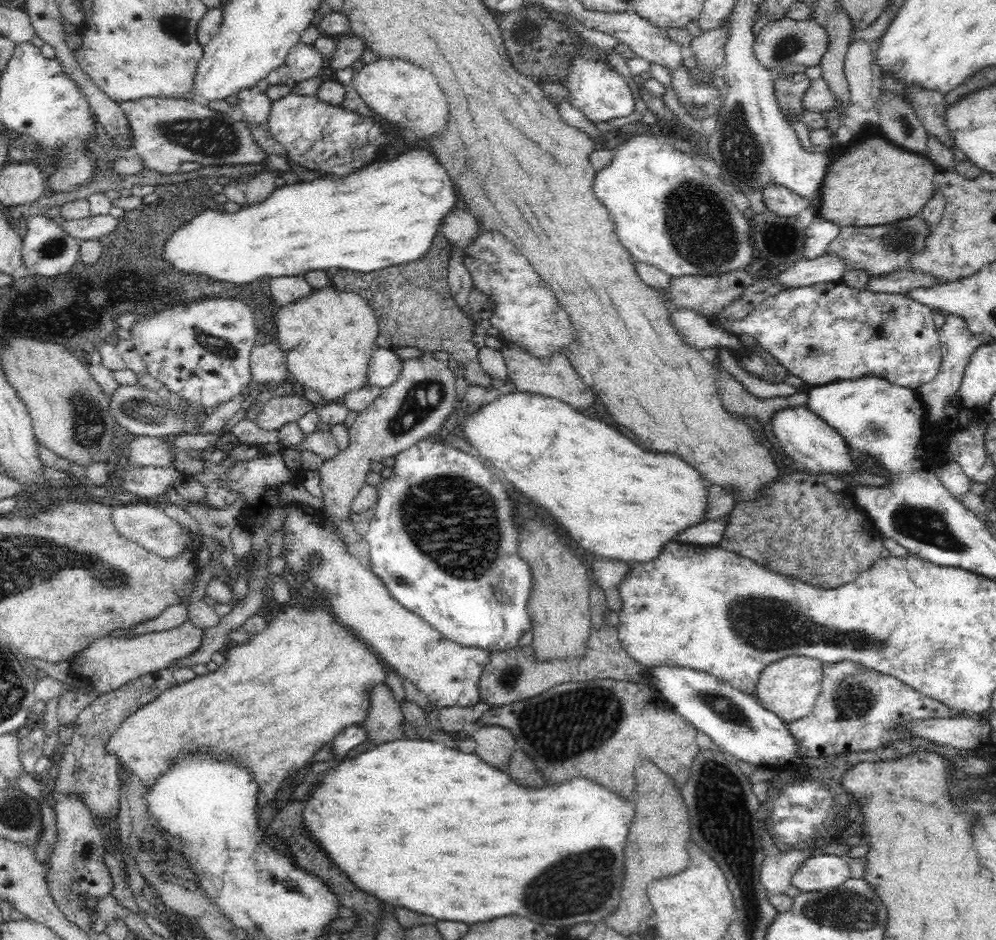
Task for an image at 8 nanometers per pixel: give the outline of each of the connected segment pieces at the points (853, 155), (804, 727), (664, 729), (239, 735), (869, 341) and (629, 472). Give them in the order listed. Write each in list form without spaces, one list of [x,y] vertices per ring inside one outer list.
[[[884,138],[868,140],[828,166],[819,189],[820,210],[817,216],[841,228],[850,225],[862,228],[862,224],[884,225],[894,224],[894,220],[906,220],[906,216],[916,216],[930,202],[930,196],[934,196],[936,174],[933,162],[923,154],[908,154],[908,151],[898,150],[897,146],[892,148],[888,142],[884,142]]]
[[[844,660],[834,663],[834,666],[824,664],[821,690],[813,711],[800,720],[787,723],[787,728],[790,736],[797,740],[797,752],[806,758],[822,758],[822,756],[844,753],[856,753],[863,756],[868,751],[881,752],[885,744],[895,740],[909,738],[907,732],[895,730],[900,723],[916,720],[916,718],[954,718],[956,716],[959,714],[954,713],[949,706],[922,696],[893,676],[886,676],[885,673],[874,672],[869,668],[864,668],[861,664]]]
[[[614,679],[568,681],[553,686],[536,698],[488,709],[475,723],[481,727],[497,725],[510,732],[515,740],[515,750],[528,754],[534,760],[534,766],[542,772],[546,782],[562,784],[564,780],[574,780],[574,776],[586,776],[586,780],[594,780],[594,784],[600,784],[626,801],[631,800],[635,785],[633,772],[638,762],[652,760],[681,789],[690,778],[694,758],[699,752],[694,742],[695,728],[666,704],[648,680],[636,683]]]
[[[288,608],[284,612],[278,612],[276,618],[272,616],[270,626],[262,632],[262,634],[254,635],[252,640],[248,640],[244,646],[233,647],[228,652],[228,662],[221,667],[217,667],[214,672],[206,675],[194,676],[191,680],[184,684],[174,686],[175,688],[162,692],[158,698],[145,707],[138,709],[133,715],[122,722],[122,724],[113,732],[113,735],[106,741],[105,752],[113,753],[117,756],[119,770],[122,770],[124,776],[138,778],[138,784],[146,790],[146,788],[154,788],[154,780],[158,780],[162,776],[162,772],[170,769],[172,764],[178,760],[182,760],[182,756],[186,756],[190,752],[213,752],[213,756],[221,756],[223,760],[234,760],[237,764],[241,764],[243,768],[248,769],[249,775],[253,777],[253,781],[257,784],[257,806],[256,809],[268,806],[270,802],[278,797],[278,792],[284,784],[284,780],[293,776],[296,770],[300,770],[307,764],[318,750],[331,743],[337,734],[347,726],[362,723],[366,718],[368,708],[368,690],[372,690],[375,684],[384,682],[384,670],[376,655],[370,654],[354,636],[350,636],[344,627],[338,622],[334,622],[334,616],[322,610],[302,610],[302,608]]]
[[[822,282],[803,287],[792,287],[782,290],[774,296],[769,296],[756,308],[752,310],[742,322],[726,322],[726,329],[730,329],[732,334],[748,334],[757,340],[762,350],[769,352],[774,360],[778,360],[778,364],[787,370],[787,374],[793,374],[802,379],[804,385],[808,387],[822,386],[828,383],[838,382],[840,380],[860,380],[864,376],[881,377],[882,380],[888,380],[890,384],[896,384],[900,388],[917,389],[924,384],[928,384],[934,380],[941,366],[941,340],[939,337],[939,329],[934,325],[932,320],[934,310],[930,307],[920,304],[918,301],[910,300],[903,294],[875,293],[866,289],[858,289],[845,285],[844,282]]]
[[[514,389],[512,392],[499,395],[495,399],[487,399],[478,408],[472,407],[461,428],[463,438],[475,448],[474,452],[488,466],[492,464],[494,468],[498,468],[510,480],[510,484],[514,484],[530,502],[536,504],[535,507],[539,507],[542,511],[547,512],[554,519],[554,522],[559,524],[570,535],[571,540],[573,540],[576,546],[582,547],[585,551],[594,555],[600,555],[604,559],[629,563],[656,560],[658,551],[660,551],[662,544],[666,540],[670,540],[684,526],[696,524],[702,518],[702,514],[704,514],[706,488],[702,488],[702,480],[700,480],[698,472],[692,470],[686,462],[682,462],[680,458],[668,456],[668,454],[666,456],[656,456],[656,454],[642,452],[634,442],[630,442],[628,438],[620,436],[616,430],[612,430],[604,422],[598,422],[598,419],[591,419],[588,415],[583,415],[580,411],[573,409],[569,404],[550,396],[535,395],[529,392],[522,392],[520,389]]]

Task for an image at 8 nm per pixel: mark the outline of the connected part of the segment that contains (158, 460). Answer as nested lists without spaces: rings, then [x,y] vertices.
[[[135,435],[130,442],[130,464],[142,466],[171,466],[170,449],[160,437]]]

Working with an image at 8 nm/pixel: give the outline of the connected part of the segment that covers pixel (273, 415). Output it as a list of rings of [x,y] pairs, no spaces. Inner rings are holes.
[[[300,393],[274,397],[262,406],[264,412],[262,412],[258,424],[262,428],[272,430],[285,422],[296,422],[301,416],[310,414],[315,407],[315,403],[307,400]]]

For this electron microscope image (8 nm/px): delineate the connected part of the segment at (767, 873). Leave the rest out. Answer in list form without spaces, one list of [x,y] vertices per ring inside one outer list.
[[[810,850],[784,851],[775,856],[767,856],[762,863],[759,880],[765,893],[784,894],[790,886],[792,875],[802,866],[802,863],[810,858]]]

